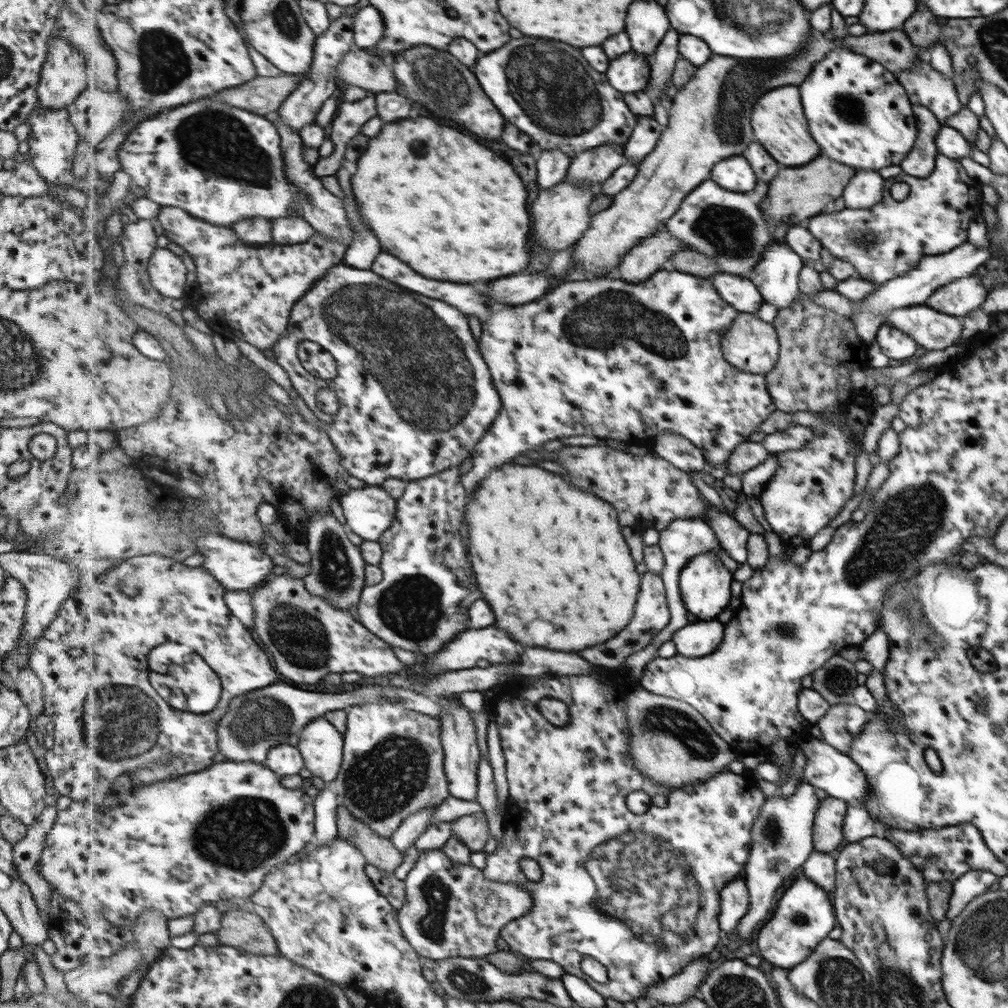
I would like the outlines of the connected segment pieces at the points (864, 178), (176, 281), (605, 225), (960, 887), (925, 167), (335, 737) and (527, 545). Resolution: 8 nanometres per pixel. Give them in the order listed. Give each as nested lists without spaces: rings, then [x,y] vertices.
[[[857,170],[855,178],[847,182],[847,190],[843,190],[844,208],[853,210],[869,210],[882,201],[883,178],[877,171]]]
[[[156,249],[154,257],[150,260],[148,269],[152,285],[167,299],[172,298],[188,298],[191,292],[185,286],[187,282],[187,266],[183,264],[183,260],[179,256],[175,256],[171,250]]]
[[[811,28],[796,55],[771,63],[714,54],[709,62],[698,67],[694,78],[672,99],[667,127],[657,148],[640,164],[639,175],[613,198],[609,209],[595,214],[590,229],[576,244],[574,263],[586,270],[585,280],[609,277],[635,246],[641,246],[645,238],[655,236],[659,226],[678,213],[693,190],[711,179],[718,162],[743,154],[751,144],[754,101],[775,88],[801,84],[812,66],[823,60],[835,46],[849,47],[855,54],[873,59],[895,75],[926,59],[915,55],[915,44],[897,29],[866,32],[859,36],[845,34],[842,38],[829,40]]]
[[[970,870],[958,876],[952,883],[953,892],[950,894],[949,909],[946,918],[952,920],[969,901],[987,891],[991,884],[995,884],[996,877],[992,872],[984,870]]]
[[[913,104],[913,113],[918,129],[915,148],[898,165],[905,175],[926,178],[934,169],[934,161],[939,151],[936,149],[935,138],[942,125],[928,108],[920,104]]]
[[[326,718],[312,721],[300,734],[298,749],[306,768],[323,782],[338,777],[344,761],[345,736]]]
[[[505,464],[503,468],[491,472],[491,476],[488,476],[486,480],[480,484],[478,492],[474,494],[472,500],[469,500],[467,508],[466,520],[469,530],[470,562],[474,574],[477,576],[478,587],[483,590],[483,594],[487,594],[484,599],[487,600],[487,602],[491,604],[491,608],[497,612],[497,614],[495,614],[495,616],[497,616],[497,626],[499,626],[501,630],[507,630],[517,642],[521,642],[521,644],[525,644],[525,646],[539,646],[539,648],[549,648],[549,650],[557,650],[557,652],[561,652],[561,650],[563,650],[563,652],[579,652],[579,650],[585,650],[585,648],[591,648],[591,646],[597,646],[597,644],[601,644],[601,642],[611,640],[615,634],[619,634],[619,632],[627,626],[627,620],[629,620],[629,622],[634,620],[633,616],[635,616],[636,613],[635,606],[638,604],[637,598],[639,598],[639,592],[641,592],[643,576],[641,576],[641,574],[637,572],[637,568],[635,568],[635,562],[633,562],[633,556],[631,556],[629,544],[627,544],[627,540],[625,540],[625,536],[623,536],[623,532],[621,532],[621,526],[619,526],[620,520],[617,509],[613,504],[606,500],[601,500],[601,498],[597,498],[597,496],[593,496],[593,494],[585,494],[585,492],[581,492],[579,488],[573,488],[565,478],[561,478],[561,476],[557,476],[557,474],[553,474],[553,472],[547,472],[547,470],[539,468],[539,466]]]

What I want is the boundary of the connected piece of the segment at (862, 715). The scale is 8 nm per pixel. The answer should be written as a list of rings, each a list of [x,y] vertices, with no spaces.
[[[855,704],[831,705],[815,726],[821,731],[823,742],[846,754],[850,749],[850,742],[862,733],[871,716],[871,712]]]

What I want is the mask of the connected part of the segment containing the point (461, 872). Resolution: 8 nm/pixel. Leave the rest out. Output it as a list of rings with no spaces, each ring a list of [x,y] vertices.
[[[433,849],[419,852],[419,856],[415,865],[410,865],[408,875],[404,879],[406,882],[406,903],[398,911],[398,921],[402,926],[403,932],[406,934],[411,946],[415,948],[420,956],[425,957],[428,963],[435,960],[443,960],[444,958],[453,958],[455,956],[463,958],[483,958],[490,954],[495,954],[497,951],[497,938],[501,938],[502,930],[511,921],[521,918],[533,908],[533,897],[528,890],[522,888],[518,884],[511,884],[510,882],[495,882],[488,879],[479,867],[473,865],[464,865],[463,863],[456,863],[451,860],[443,849]]]

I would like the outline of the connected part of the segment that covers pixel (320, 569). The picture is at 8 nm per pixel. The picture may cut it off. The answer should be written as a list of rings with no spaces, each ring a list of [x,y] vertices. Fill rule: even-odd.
[[[314,512],[310,516],[307,546],[312,554],[310,571],[303,578],[307,590],[326,598],[335,608],[349,610],[360,605],[362,592],[366,586],[366,560],[362,555],[362,548],[353,544],[347,536],[347,529],[331,512],[320,514]]]

